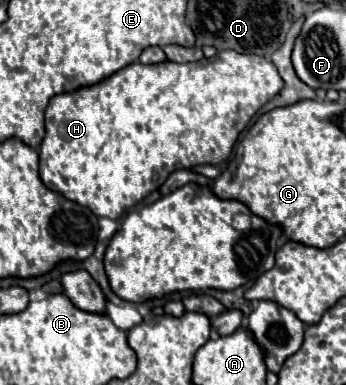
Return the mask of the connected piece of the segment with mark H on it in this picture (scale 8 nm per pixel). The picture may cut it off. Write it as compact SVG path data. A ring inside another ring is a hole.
M222 50L214 58L188 64L164 62L146 66L134 62L90 88L50 100L46 108L46 136L40 144L40 178L50 190L84 204L96 216L116 220L152 192L152 174L158 174L158 182L164 182L174 168L224 164L250 118L282 86L284 80L272 62L232 50Z

